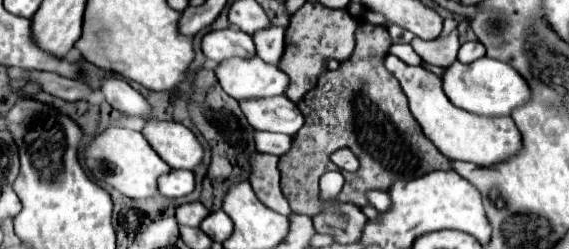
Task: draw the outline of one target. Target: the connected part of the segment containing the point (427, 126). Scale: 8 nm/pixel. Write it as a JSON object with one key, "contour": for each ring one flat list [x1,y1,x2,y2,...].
{"contour":[[387,55,385,67,401,83,401,89,409,101,409,111,419,121,425,137,433,141,433,145,447,159,459,159,481,167,489,167,493,163,505,161,507,157,515,155,517,149,521,149,519,129,515,127,511,117,485,117,457,109,443,93,441,79,435,73,425,71,423,67,411,67,401,59,397,59,395,55]]}

